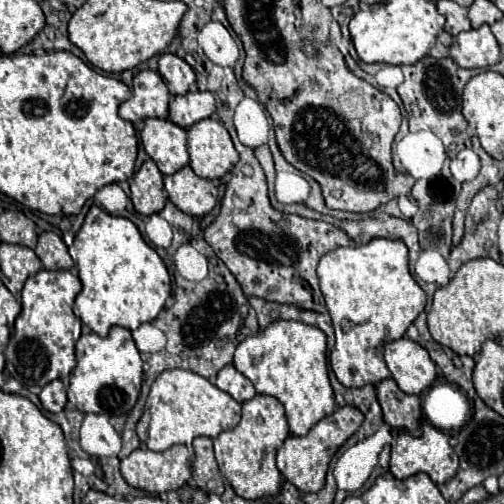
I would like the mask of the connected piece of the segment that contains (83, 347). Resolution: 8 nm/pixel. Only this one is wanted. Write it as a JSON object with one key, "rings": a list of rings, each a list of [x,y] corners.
{"rings":[[[112,327],[106,337],[96,333],[82,335],[76,343],[78,365],[70,373],[68,401],[82,413],[126,415],[138,401],[142,385],[142,359],[134,347],[132,333],[124,327]]]}

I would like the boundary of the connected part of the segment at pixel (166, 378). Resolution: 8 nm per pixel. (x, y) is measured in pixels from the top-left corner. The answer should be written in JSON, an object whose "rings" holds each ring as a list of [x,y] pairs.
{"rings":[[[170,369],[164,371],[156,377],[156,381],[152,383],[150,395],[146,399],[146,409],[138,421],[136,433],[140,437],[140,441],[152,449],[152,451],[166,451],[168,447],[182,443],[189,450],[192,450],[192,441],[194,437],[206,435],[206,437],[218,437],[218,433],[236,427],[241,419],[241,404],[234,401],[226,391],[220,391],[216,385],[212,385],[208,379],[202,379],[202,375],[194,375],[192,371],[182,371],[182,369]]]}

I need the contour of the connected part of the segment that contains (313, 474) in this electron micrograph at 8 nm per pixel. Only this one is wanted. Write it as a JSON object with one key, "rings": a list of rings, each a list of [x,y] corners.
{"rings":[[[346,405],[346,407],[338,407],[332,415],[318,421],[304,437],[290,435],[284,441],[284,445],[278,449],[278,455],[276,455],[276,465],[278,465],[280,473],[286,477],[286,481],[296,485],[302,493],[320,491],[326,483],[326,471],[328,471],[332,455],[340,449],[340,445],[352,433],[356,433],[356,429],[360,425],[362,425],[362,413],[356,407]]]}

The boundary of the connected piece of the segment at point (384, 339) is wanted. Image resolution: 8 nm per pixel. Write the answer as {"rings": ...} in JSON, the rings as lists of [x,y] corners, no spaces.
{"rings":[[[372,239],[364,245],[356,247],[338,247],[322,255],[318,263],[318,279],[320,289],[330,311],[334,331],[336,331],[336,345],[330,353],[330,365],[334,375],[344,387],[364,387],[364,385],[378,385],[382,379],[390,377],[390,371],[384,363],[382,349],[386,343],[400,339],[406,329],[414,323],[414,319],[426,307],[426,293],[416,283],[408,269],[408,247],[402,239]]]}

